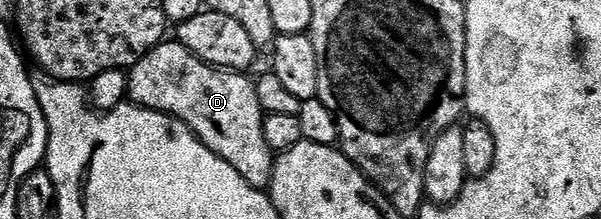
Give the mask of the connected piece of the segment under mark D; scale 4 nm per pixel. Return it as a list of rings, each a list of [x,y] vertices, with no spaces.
[[[165,39],[154,46],[137,65],[132,66],[128,73],[128,97],[141,109],[152,109],[155,113],[165,113],[167,117],[181,121],[207,149],[226,159],[226,163],[230,163],[230,167],[234,167],[234,171],[238,171],[238,175],[242,175],[250,187],[267,190],[271,186],[274,154],[266,143],[266,135],[262,135],[266,114],[259,105],[251,76],[233,73],[230,69],[216,69],[195,57],[179,41]]]

